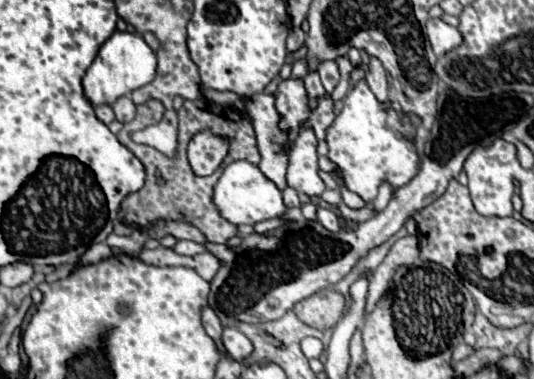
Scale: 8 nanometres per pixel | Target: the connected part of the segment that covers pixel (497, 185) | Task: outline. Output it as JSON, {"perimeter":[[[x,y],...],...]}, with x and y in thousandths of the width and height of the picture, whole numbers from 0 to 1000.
{"perimeter":[[[929,369],[918,391],[895,385],[869,433],[869,454],[876,459],[876,496],[891,554],[903,570],[959,570],[959,512],[963,512],[963,433],[966,433],[966,391],[955,375]]]}

